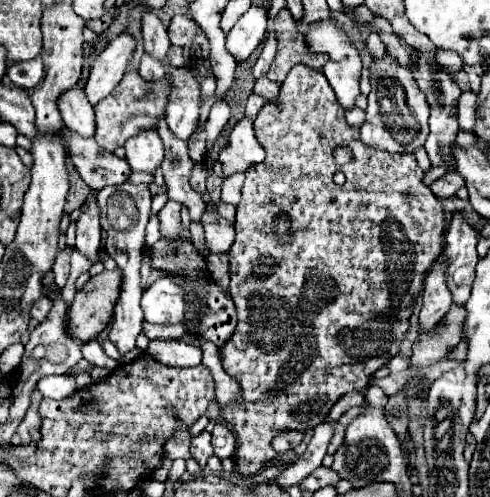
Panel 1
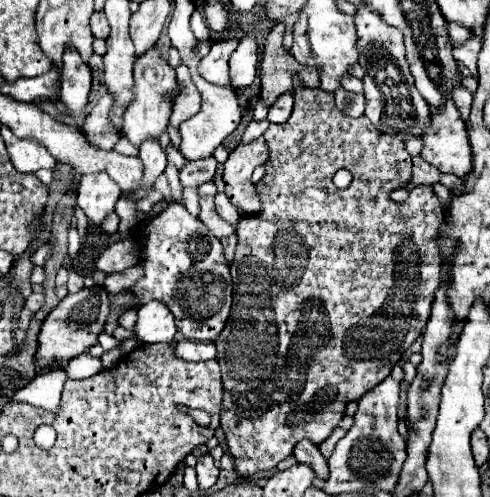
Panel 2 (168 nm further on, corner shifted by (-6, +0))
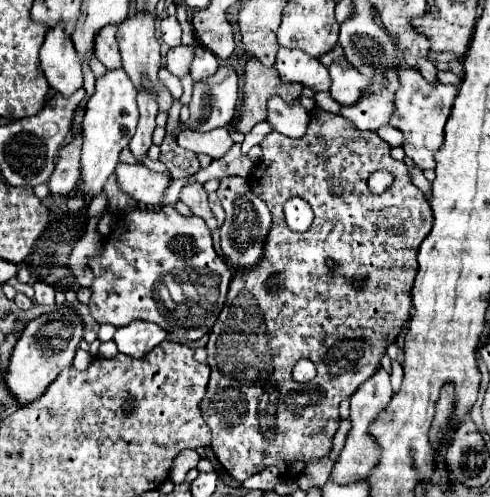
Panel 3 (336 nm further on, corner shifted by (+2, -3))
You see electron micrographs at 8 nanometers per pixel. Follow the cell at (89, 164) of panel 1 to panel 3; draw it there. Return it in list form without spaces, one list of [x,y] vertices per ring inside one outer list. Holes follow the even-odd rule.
[[[118,163],[116,179],[124,193],[144,205],[158,205],[164,195],[164,189],[170,185],[168,177],[150,171],[142,163]]]

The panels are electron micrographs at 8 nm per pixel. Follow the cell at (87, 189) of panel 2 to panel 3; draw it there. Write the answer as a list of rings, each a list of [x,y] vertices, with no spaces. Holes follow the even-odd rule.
[[[122,67],[106,71],[106,75],[96,79],[96,91],[88,99],[86,115],[82,121],[82,177],[80,177],[80,193],[86,199],[94,199],[106,185],[108,177],[114,173],[118,165],[120,151],[128,145],[136,131],[138,123],[138,107],[136,107],[136,95],[132,81],[128,79],[126,71]]]

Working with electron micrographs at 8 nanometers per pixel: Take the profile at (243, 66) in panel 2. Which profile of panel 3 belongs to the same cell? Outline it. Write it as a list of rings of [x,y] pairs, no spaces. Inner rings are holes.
[[[222,65],[214,77],[194,85],[192,101],[190,101],[190,117],[184,121],[176,133],[184,129],[184,125],[194,131],[210,131],[214,127],[224,127],[232,121],[234,109],[238,101],[238,73],[232,67]]]

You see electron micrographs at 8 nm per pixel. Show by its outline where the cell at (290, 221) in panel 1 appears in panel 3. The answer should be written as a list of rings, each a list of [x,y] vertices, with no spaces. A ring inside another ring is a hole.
[[[314,107],[314,111],[310,115],[312,115],[312,119],[308,123],[308,131],[306,131],[304,137],[290,139],[290,137],[284,137],[284,135],[272,131],[260,143],[264,155],[262,155],[262,161],[256,163],[256,169],[254,169],[252,179],[250,179],[250,187],[258,197],[262,197],[268,203],[268,209],[272,211],[272,227],[268,231],[268,241],[264,241],[264,259],[260,259],[260,263],[256,267],[250,267],[248,271],[236,271],[234,273],[234,279],[232,279],[228,295],[226,295],[224,309],[220,311],[218,321],[212,327],[210,341],[206,345],[208,365],[212,369],[212,375],[210,375],[210,383],[208,383],[208,391],[206,391],[206,401],[202,401],[200,407],[206,413],[208,427],[214,431],[210,447],[214,449],[214,453],[216,453],[218,461],[222,463],[222,467],[238,481],[246,481],[248,477],[252,477],[254,473],[258,473],[258,471],[262,471],[262,469],[266,469],[270,465],[276,465],[280,469],[282,477],[290,479],[290,477],[300,475],[302,469],[308,463],[328,455],[328,451],[332,449],[332,437],[334,437],[334,433],[338,429],[338,423],[340,423],[340,415],[338,415],[340,399],[350,399],[354,395],[354,391],[364,381],[368,381],[368,377],[372,377],[380,369],[380,359],[386,355],[386,349],[396,341],[396,337],[400,335],[404,323],[408,323],[408,319],[410,319],[412,283],[414,283],[416,271],[418,271],[416,253],[418,253],[420,243],[424,241],[424,237],[430,233],[430,227],[432,227],[430,203],[426,201],[424,193],[410,183],[406,165],[402,161],[396,161],[396,159],[390,157],[390,145],[384,139],[380,139],[376,131],[360,131],[358,127],[352,127],[352,123],[348,123],[348,119],[332,115],[332,113],[328,113],[324,109],[316,109],[316,107]],[[378,169],[390,171],[394,175],[394,181],[392,181],[390,189],[386,189],[380,195],[374,195],[368,189],[368,177]],[[332,187],[342,187],[344,189],[342,195],[332,195]],[[296,195],[298,197],[308,197],[308,203],[310,203],[312,211],[316,211],[312,227],[308,231],[304,231],[304,233],[290,231],[290,227],[286,225],[286,219],[284,219],[284,203],[286,203],[286,199],[296,197]],[[354,275],[362,275],[362,285],[360,287],[356,287],[352,283]],[[302,357],[310,359],[318,369],[318,375],[310,383],[298,383],[298,381],[292,379],[292,367]]]

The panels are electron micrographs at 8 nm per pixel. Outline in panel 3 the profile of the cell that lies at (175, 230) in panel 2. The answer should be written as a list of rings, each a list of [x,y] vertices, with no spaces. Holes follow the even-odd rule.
[[[170,205],[162,209],[136,207],[124,215],[118,215],[112,233],[106,239],[104,251],[92,257],[88,267],[96,275],[94,283],[90,285],[90,311],[96,323],[112,323],[116,327],[124,327],[136,319],[152,321],[166,329],[174,341],[182,343],[198,341],[202,335],[212,331],[224,307],[228,285],[234,275],[226,261],[214,251],[206,223],[196,215],[178,215]]]

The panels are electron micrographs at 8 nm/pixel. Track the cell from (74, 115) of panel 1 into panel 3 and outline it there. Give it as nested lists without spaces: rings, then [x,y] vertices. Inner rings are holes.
[[[62,25],[48,31],[40,49],[40,65],[48,85],[60,95],[74,95],[84,83],[78,53],[74,43],[64,35]]]

